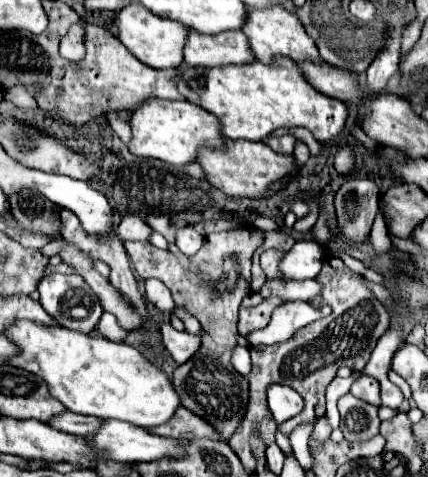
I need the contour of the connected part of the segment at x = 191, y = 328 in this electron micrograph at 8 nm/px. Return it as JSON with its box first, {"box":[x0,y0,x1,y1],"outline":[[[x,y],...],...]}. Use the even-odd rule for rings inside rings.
{"box":[174,310,204,334],"outline":[[[174,310],[174,314],[184,322],[184,326],[186,326],[186,332],[190,332],[190,334],[202,334],[204,332],[204,328],[202,328],[202,324],[192,316],[192,314],[188,314],[188,312],[184,312],[184,310]]]}

